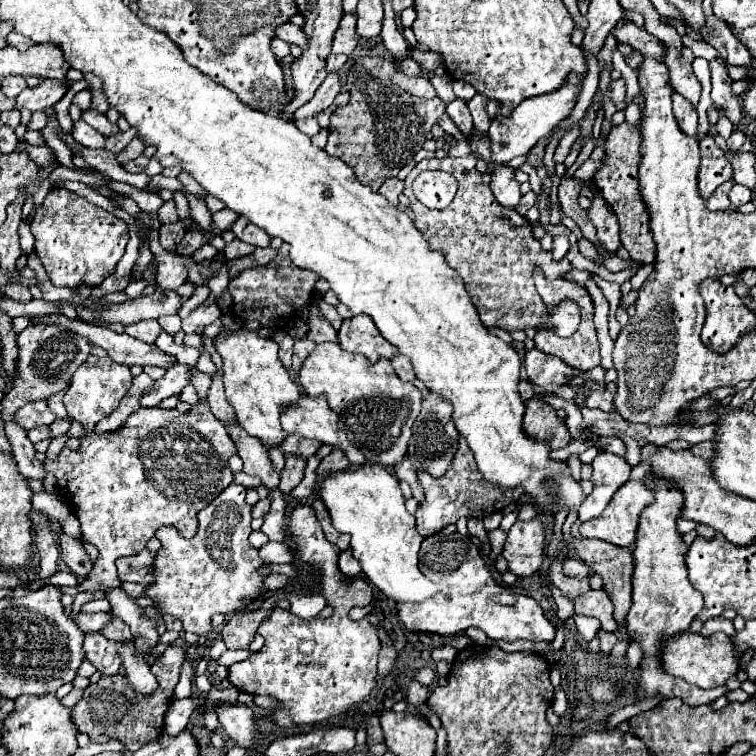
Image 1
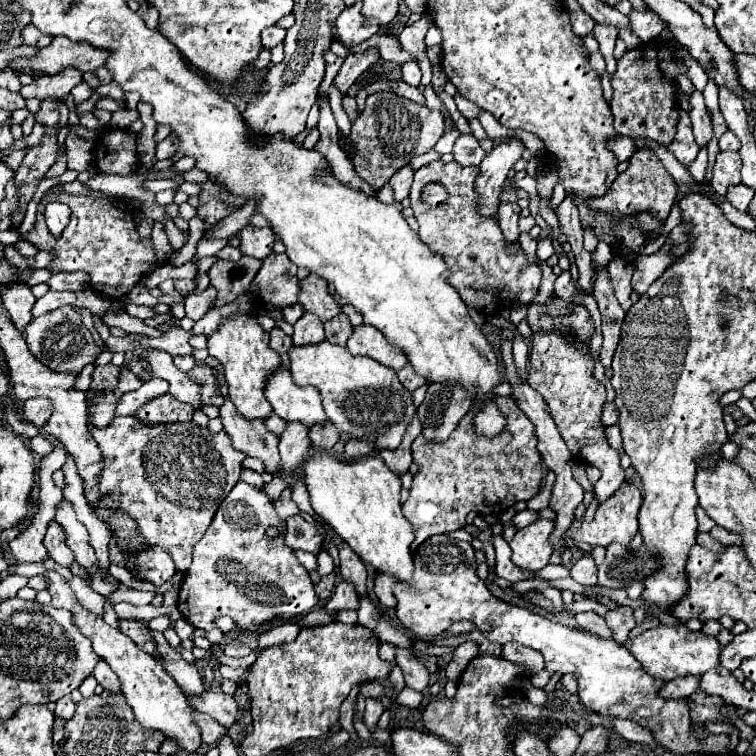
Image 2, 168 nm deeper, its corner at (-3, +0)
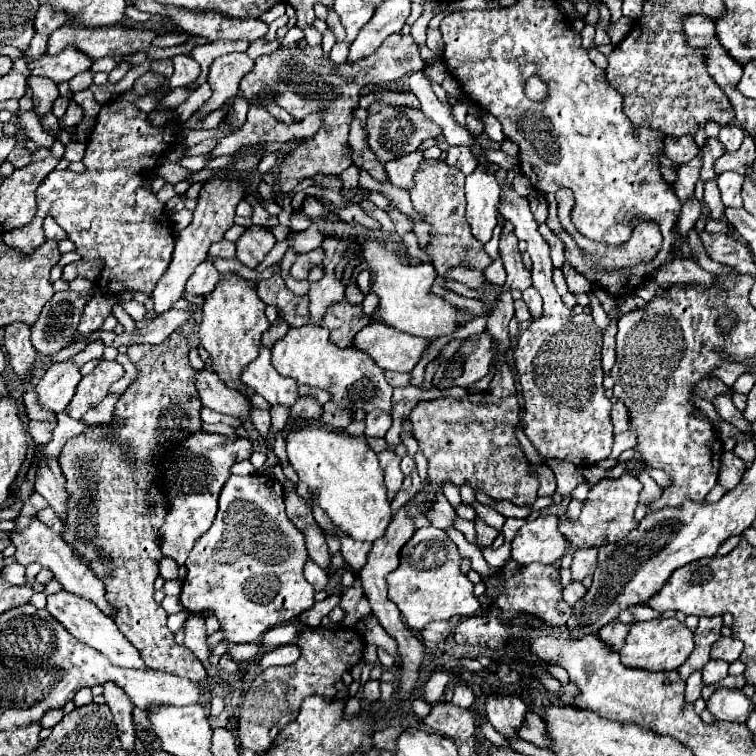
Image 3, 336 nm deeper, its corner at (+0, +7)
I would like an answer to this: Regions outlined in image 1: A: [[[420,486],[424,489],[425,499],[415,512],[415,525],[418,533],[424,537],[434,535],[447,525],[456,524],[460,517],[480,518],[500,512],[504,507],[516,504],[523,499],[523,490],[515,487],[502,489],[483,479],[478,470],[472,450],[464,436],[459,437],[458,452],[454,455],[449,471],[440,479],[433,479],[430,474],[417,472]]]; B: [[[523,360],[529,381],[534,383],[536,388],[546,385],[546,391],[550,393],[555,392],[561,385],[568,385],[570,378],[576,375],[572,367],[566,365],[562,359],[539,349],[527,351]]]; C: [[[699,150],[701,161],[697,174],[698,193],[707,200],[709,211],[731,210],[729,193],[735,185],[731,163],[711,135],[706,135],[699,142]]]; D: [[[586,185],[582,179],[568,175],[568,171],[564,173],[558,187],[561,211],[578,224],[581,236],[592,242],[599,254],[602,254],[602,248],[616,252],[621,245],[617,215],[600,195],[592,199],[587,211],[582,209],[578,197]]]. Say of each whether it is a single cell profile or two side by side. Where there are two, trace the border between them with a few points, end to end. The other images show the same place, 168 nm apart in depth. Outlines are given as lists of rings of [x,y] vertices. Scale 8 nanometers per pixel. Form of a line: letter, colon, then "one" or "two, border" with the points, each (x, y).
A: one
B: one
C: two, border (732, 178), (724, 182), (706, 199)
D: two, border (587, 211), (588, 220), (595, 229), (597, 240), (602, 247)

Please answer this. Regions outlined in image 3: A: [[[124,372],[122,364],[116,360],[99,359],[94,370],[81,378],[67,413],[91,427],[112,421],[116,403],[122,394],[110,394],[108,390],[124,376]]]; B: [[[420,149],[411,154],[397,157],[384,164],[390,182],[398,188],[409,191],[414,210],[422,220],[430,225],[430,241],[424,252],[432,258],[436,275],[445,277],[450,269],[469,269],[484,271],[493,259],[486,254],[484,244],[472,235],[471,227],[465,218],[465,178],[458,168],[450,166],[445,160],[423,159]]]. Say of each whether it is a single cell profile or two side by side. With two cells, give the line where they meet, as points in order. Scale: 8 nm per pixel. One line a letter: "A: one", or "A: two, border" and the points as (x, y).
A: two, border (109, 393), (95, 406), (82, 418)
B: two, border (422, 158), (414, 170), (413, 183), (409, 190)

